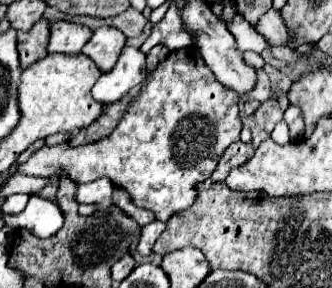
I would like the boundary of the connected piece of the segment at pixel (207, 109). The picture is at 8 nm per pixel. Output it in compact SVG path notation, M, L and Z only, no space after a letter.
M178 49L172 51L156 67L156 71L146 77L142 93L126 109L122 121L112 135L96 143L78 147L72 147L70 143L60 143L54 147L44 145L26 163L18 165L18 173L48 177L52 173L60 173L60 169L66 169L70 179L76 183L88 183L98 177L108 177L114 185L124 187L138 207L154 211L158 221L168 221L172 213L194 203L196 185L210 177L210 173L214 171L214 159L218 159L228 145L240 141L240 131L242 119L238 115L238 93L232 89L224 89L224 85L216 81L214 73L208 69L198 49Z

